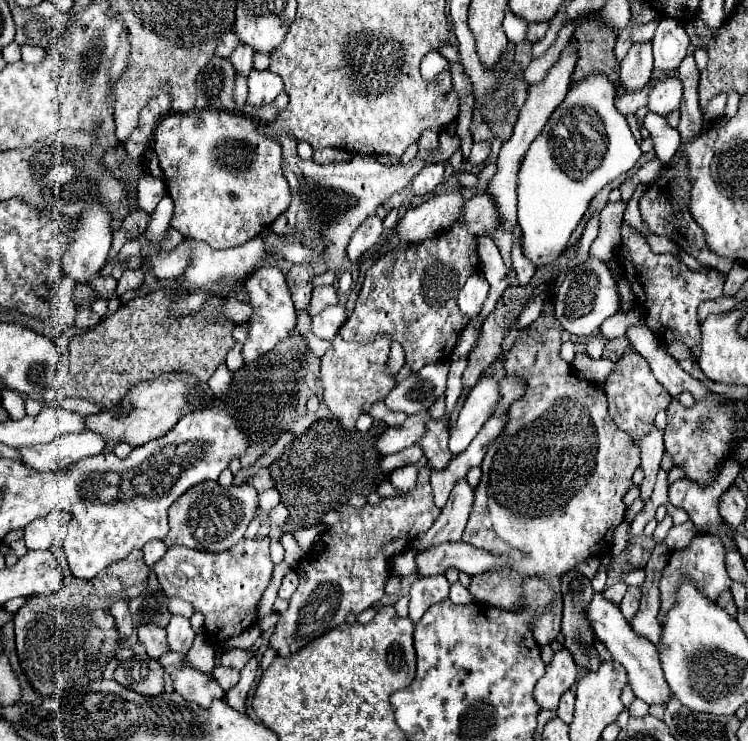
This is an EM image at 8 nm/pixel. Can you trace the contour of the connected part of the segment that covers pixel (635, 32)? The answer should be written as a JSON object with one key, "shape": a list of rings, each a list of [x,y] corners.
{"shape":[[[650,22],[650,24],[642,24],[642,26],[634,26],[634,28],[630,30],[630,40],[632,40],[632,44],[652,40],[656,26],[658,26],[658,22]]]}

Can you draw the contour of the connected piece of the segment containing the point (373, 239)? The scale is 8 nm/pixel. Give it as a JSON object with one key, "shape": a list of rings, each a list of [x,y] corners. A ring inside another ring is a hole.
{"shape":[[[378,216],[366,218],[366,222],[352,234],[348,244],[348,258],[352,264],[360,262],[362,256],[380,240],[382,236],[382,220]]]}

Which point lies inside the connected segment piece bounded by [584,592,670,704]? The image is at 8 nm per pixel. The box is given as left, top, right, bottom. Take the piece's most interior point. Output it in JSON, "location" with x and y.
{"location":[639,656]}

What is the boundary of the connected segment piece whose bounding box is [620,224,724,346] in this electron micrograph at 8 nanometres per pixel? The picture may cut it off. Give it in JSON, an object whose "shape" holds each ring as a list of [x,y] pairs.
{"shape":[[[622,224],[620,256],[622,256],[622,264],[624,264],[624,276],[630,282],[634,296],[638,298],[638,302],[646,304],[648,328],[656,334],[656,338],[660,338],[662,344],[666,344],[670,340],[680,340],[680,342],[684,342],[688,346],[694,346],[696,342],[700,342],[700,324],[698,324],[698,318],[696,318],[696,308],[704,300],[714,300],[714,298],[722,296],[724,276],[718,274],[716,270],[710,270],[708,274],[692,272],[680,258],[674,258],[672,254],[654,254],[650,250],[650,246],[636,232],[630,230],[628,224]]]}

